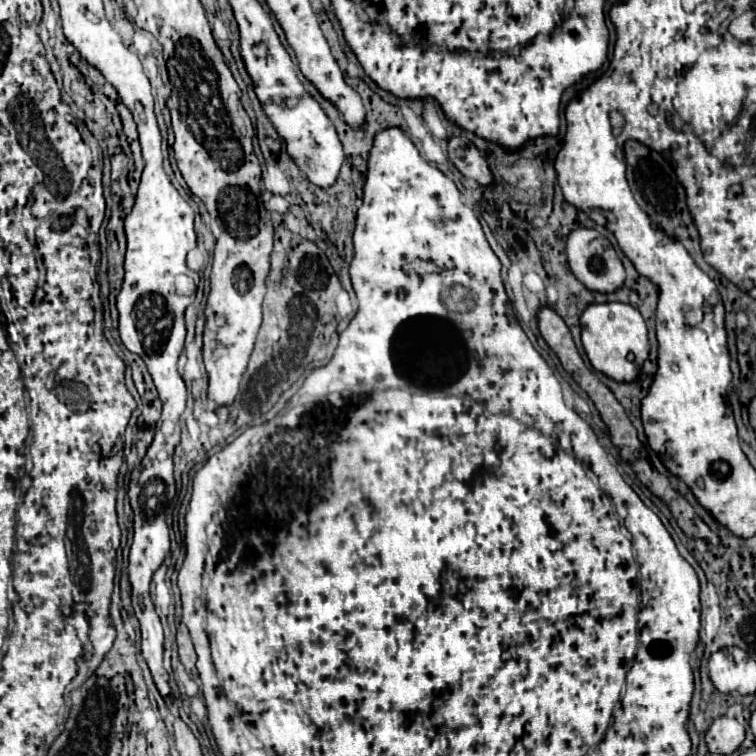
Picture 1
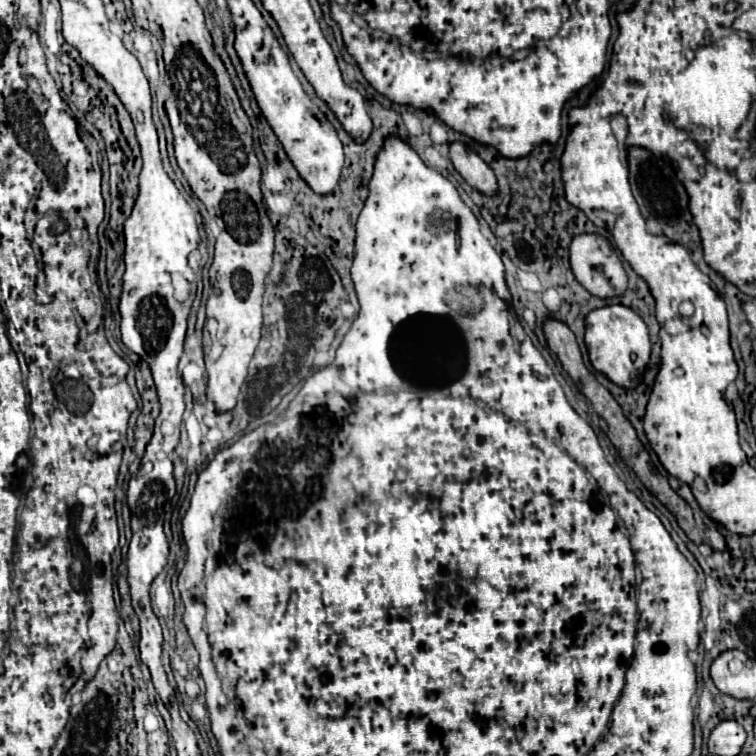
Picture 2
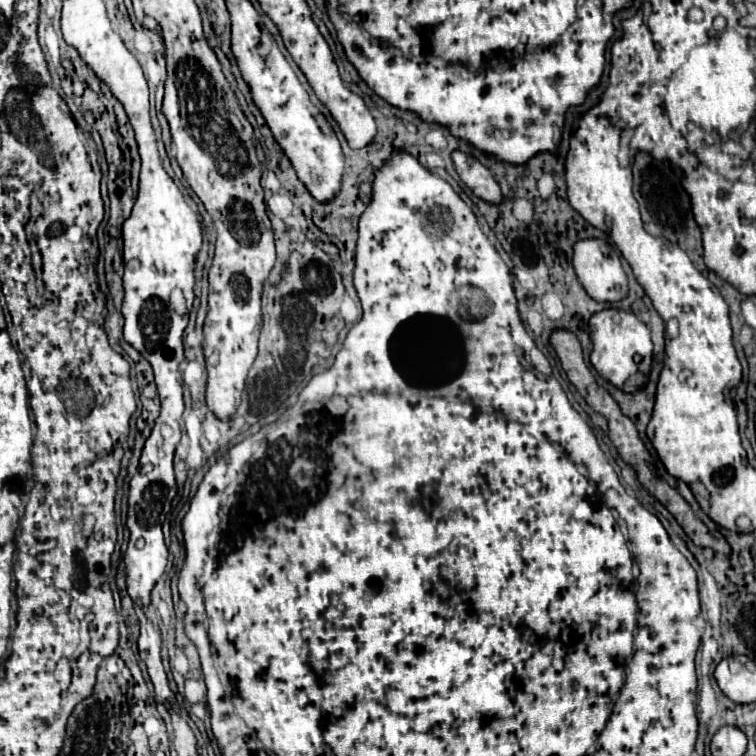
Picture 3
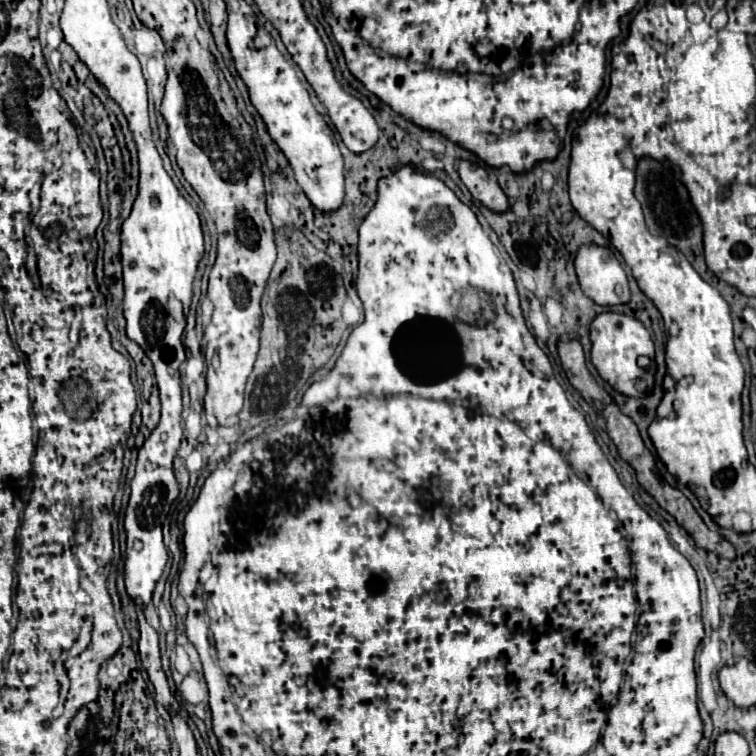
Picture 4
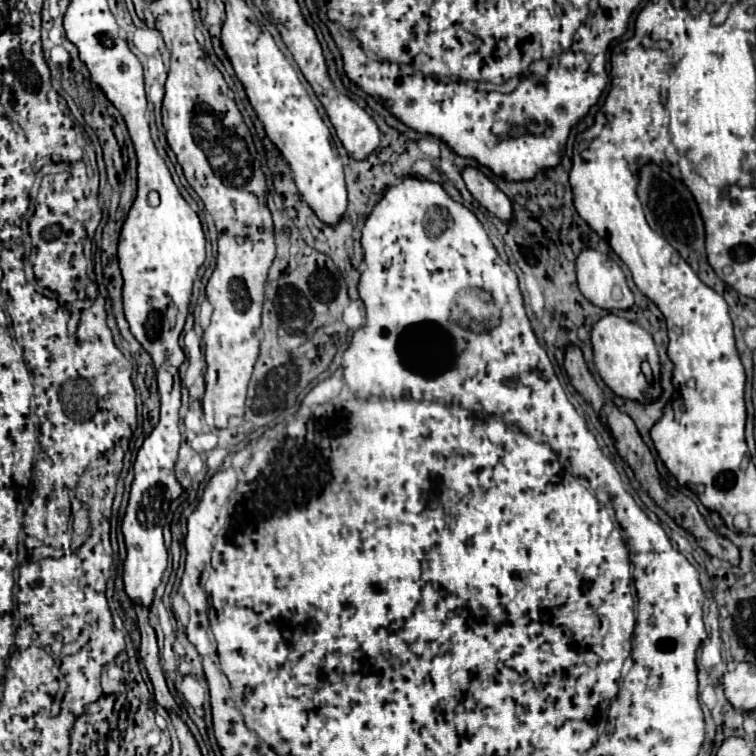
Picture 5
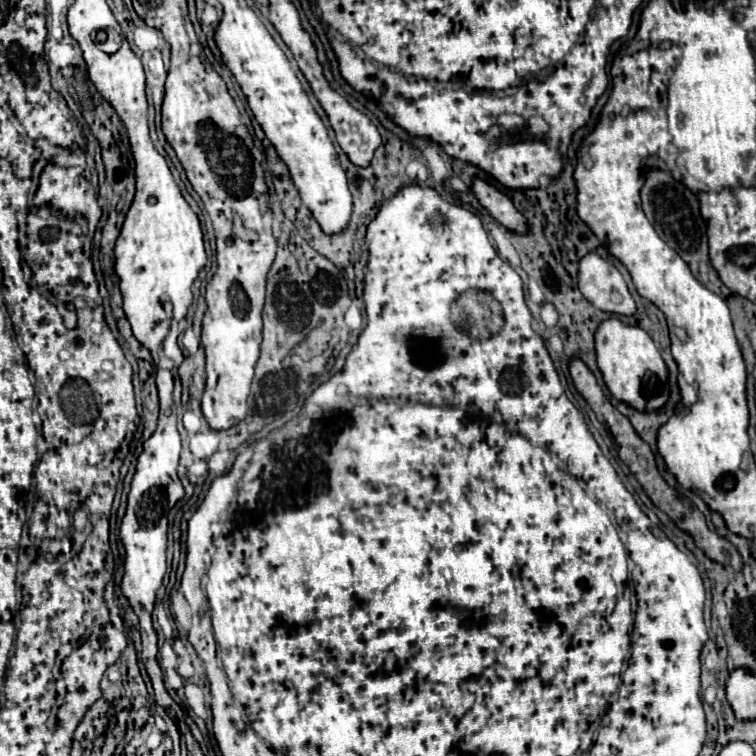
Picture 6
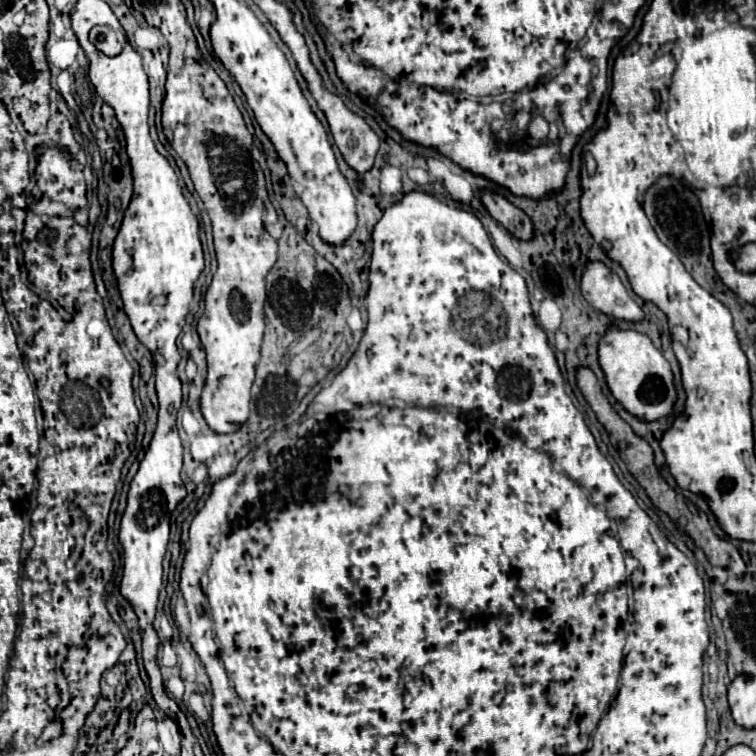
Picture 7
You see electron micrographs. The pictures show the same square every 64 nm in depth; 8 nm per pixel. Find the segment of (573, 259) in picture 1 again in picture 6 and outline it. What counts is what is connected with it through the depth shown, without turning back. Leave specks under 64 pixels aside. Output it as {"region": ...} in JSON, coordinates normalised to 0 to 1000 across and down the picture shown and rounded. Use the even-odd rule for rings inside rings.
{"region":[[[775,336],[767,344],[765,381],[772,394],[796,413],[823,418],[841,415],[841,402],[823,362],[810,352],[810,347],[794,341],[791,336]]]}

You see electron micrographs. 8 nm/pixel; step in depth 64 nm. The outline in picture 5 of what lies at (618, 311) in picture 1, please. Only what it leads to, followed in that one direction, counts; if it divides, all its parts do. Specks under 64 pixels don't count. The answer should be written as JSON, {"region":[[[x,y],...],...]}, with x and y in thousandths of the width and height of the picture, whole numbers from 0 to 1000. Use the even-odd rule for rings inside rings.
{"region":[[[804,415],[796,423],[791,423],[783,434],[783,458],[786,458],[786,481],[802,505],[802,511],[815,521],[828,529],[860,534],[868,532],[876,524],[876,511],[873,511],[873,474],[868,466],[868,455],[862,444],[844,429],[831,426],[820,418]],[[849,479],[857,479],[862,484],[865,500],[854,503],[849,495]]]}

